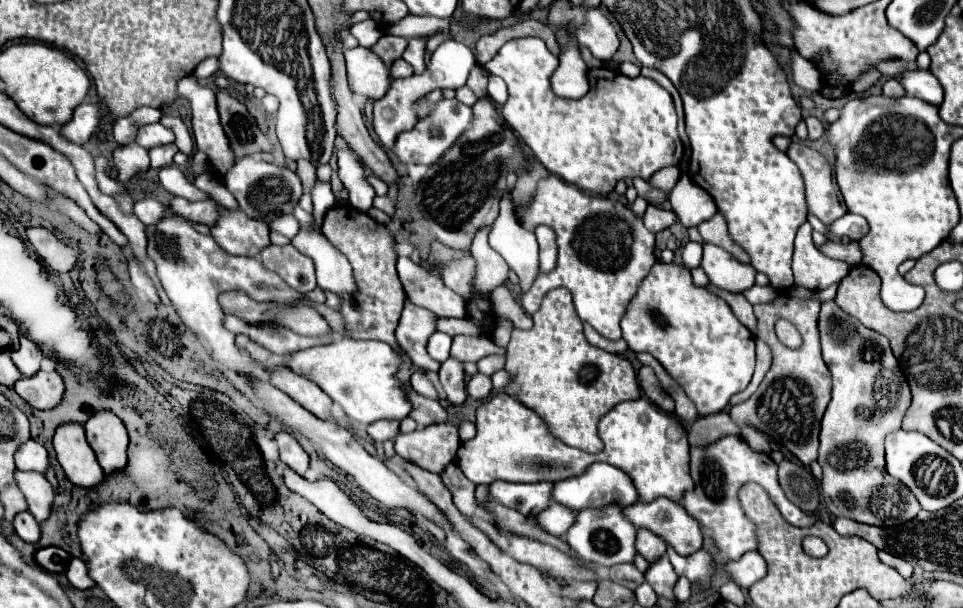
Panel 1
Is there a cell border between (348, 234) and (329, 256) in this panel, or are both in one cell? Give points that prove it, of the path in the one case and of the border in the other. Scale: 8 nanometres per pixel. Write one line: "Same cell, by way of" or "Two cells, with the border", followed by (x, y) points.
Two cells, with the border (322, 232), (327, 237), (327, 240), (337, 250), (340, 250), (341, 254), (344, 254), (351, 263), (357, 285)

